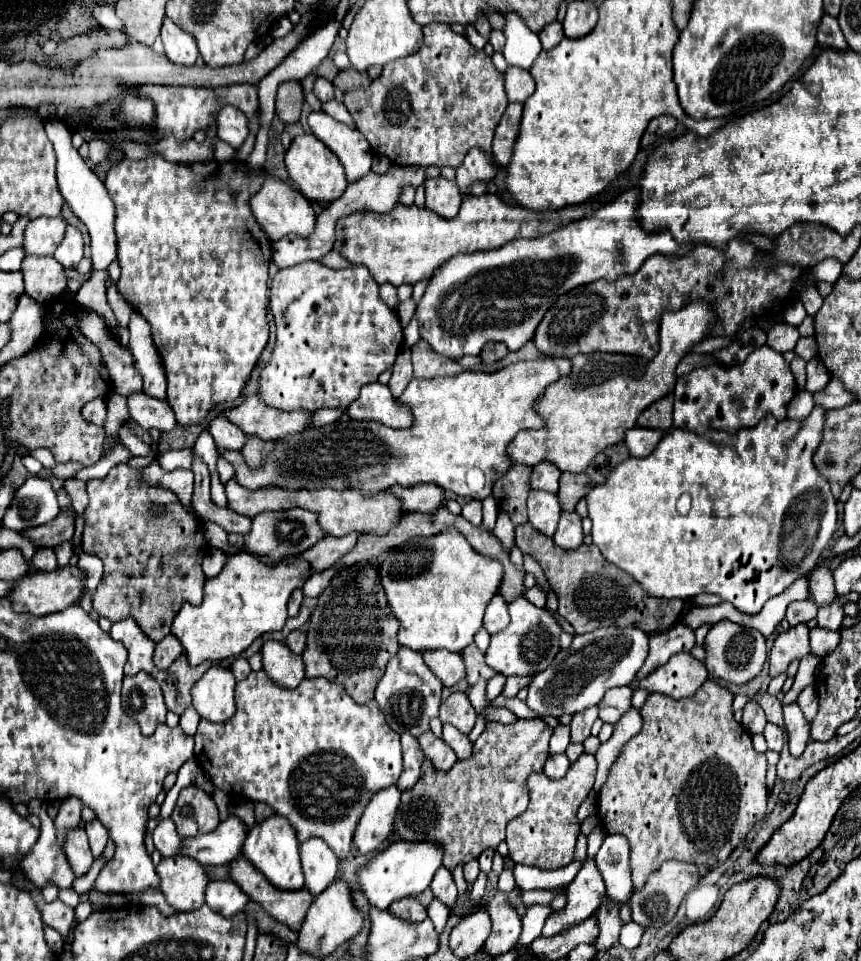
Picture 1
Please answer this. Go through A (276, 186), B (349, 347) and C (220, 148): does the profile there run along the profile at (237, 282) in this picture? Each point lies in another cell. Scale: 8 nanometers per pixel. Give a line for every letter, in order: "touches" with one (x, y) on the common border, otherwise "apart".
A: touches (255, 215)
B: touches (268, 296)
C: touches (223, 160)

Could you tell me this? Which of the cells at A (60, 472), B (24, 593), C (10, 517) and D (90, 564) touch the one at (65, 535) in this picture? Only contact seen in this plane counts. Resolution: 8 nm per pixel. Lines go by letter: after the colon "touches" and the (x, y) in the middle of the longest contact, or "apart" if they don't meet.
A: apart
B: apart
C: touches (44, 523)
D: apart

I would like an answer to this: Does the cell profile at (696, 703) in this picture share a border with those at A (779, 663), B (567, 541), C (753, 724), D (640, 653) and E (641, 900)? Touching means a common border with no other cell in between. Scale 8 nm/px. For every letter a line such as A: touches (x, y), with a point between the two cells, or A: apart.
A: apart
B: apart
C: touches (745, 728)
D: apart
E: touches (661, 865)

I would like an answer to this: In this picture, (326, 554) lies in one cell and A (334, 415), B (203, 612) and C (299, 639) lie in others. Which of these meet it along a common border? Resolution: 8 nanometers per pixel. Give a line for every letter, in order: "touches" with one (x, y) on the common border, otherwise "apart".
A: apart
B: touches (307, 561)
C: apart

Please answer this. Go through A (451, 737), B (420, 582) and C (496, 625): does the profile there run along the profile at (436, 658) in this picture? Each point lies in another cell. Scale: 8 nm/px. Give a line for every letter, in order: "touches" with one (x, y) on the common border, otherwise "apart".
A: apart
B: touches (443, 649)
C: apart

